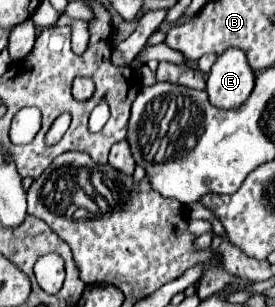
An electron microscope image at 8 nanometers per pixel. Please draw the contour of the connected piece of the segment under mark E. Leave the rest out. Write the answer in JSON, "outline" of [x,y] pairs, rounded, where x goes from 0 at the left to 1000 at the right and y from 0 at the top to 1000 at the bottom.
{"outline":[[[829,156],[785,189],[749,267],[749,300],[785,352],[865,352],[924,287],[924,235],[873,156]]]}

